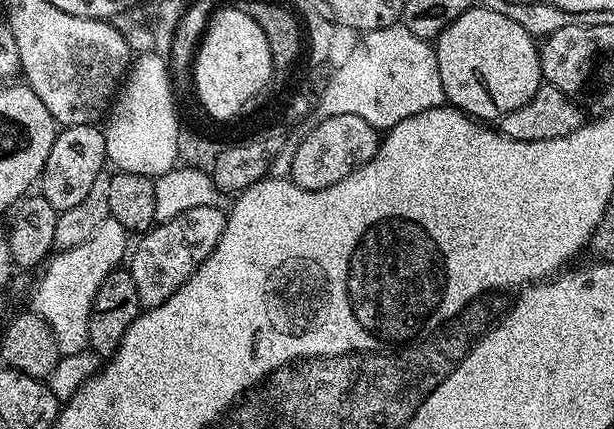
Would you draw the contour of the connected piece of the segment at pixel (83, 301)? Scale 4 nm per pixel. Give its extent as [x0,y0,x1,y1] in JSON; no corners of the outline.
[32,218,128,355]

